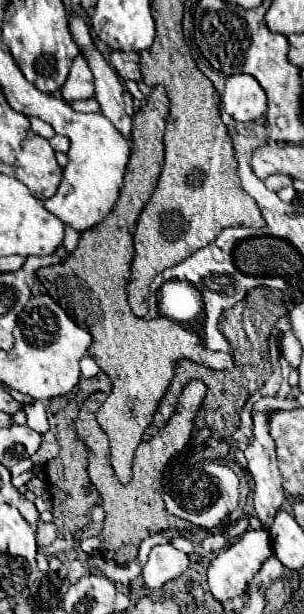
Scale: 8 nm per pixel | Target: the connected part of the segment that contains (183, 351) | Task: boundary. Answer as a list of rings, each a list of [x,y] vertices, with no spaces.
[[[159,85],[149,95],[147,105],[141,107],[133,115],[131,159],[129,159],[129,165],[127,165],[127,171],[125,171],[125,185],[121,189],[121,195],[119,195],[113,211],[103,219],[103,223],[95,225],[95,229],[87,229],[87,233],[81,235],[77,249],[61,265],[49,265],[49,267],[41,267],[37,271],[37,277],[43,283],[45,291],[51,297],[55,297],[59,301],[59,305],[63,305],[67,315],[73,317],[79,327],[83,327],[83,329],[87,329],[91,333],[93,345],[89,347],[89,355],[109,375],[109,379],[113,383],[113,391],[109,393],[107,401],[97,411],[97,423],[109,435],[109,441],[111,441],[111,465],[113,465],[113,469],[115,469],[115,473],[117,473],[117,477],[119,477],[119,481],[123,485],[131,481],[133,453],[135,453],[137,445],[141,443],[143,431],[151,423],[153,413],[155,413],[161,397],[165,395],[165,391],[169,387],[169,381],[173,379],[173,369],[175,369],[177,361],[179,359],[191,359],[191,361],[201,363],[201,365],[211,367],[211,369],[231,369],[233,367],[233,357],[229,353],[207,349],[197,333],[191,333],[191,331],[183,329],[179,323],[175,323],[175,321],[171,321],[167,317],[159,317],[159,319],[153,319],[153,321],[141,319],[141,317],[133,315],[133,311],[131,311],[131,307],[127,303],[127,281],[129,281],[129,275],[131,275],[131,261],[133,261],[133,255],[135,255],[133,233],[135,233],[139,213],[145,207],[145,203],[151,199],[151,193],[157,187],[161,169],[163,169],[163,131],[165,131],[167,115],[169,115],[169,99],[167,99],[165,89]]]

